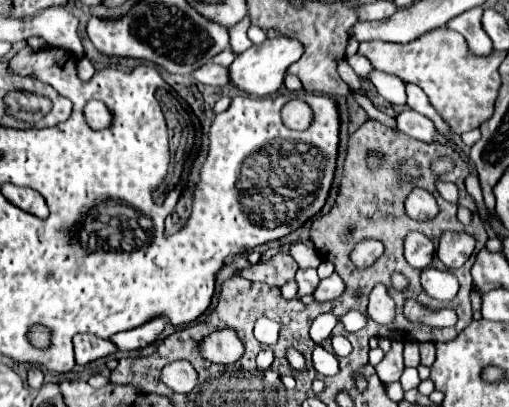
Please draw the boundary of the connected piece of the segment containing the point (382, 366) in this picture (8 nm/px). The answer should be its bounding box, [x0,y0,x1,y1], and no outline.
[376,341,405,382]

